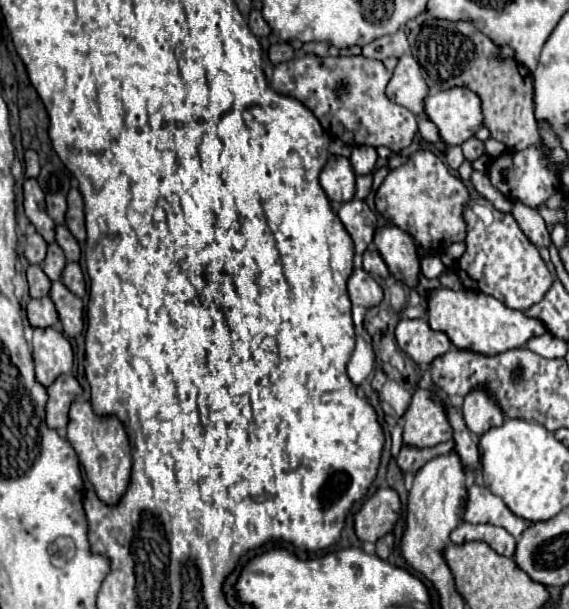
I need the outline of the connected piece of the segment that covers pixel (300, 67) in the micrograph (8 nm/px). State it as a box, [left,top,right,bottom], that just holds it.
[271,54,417,152]

